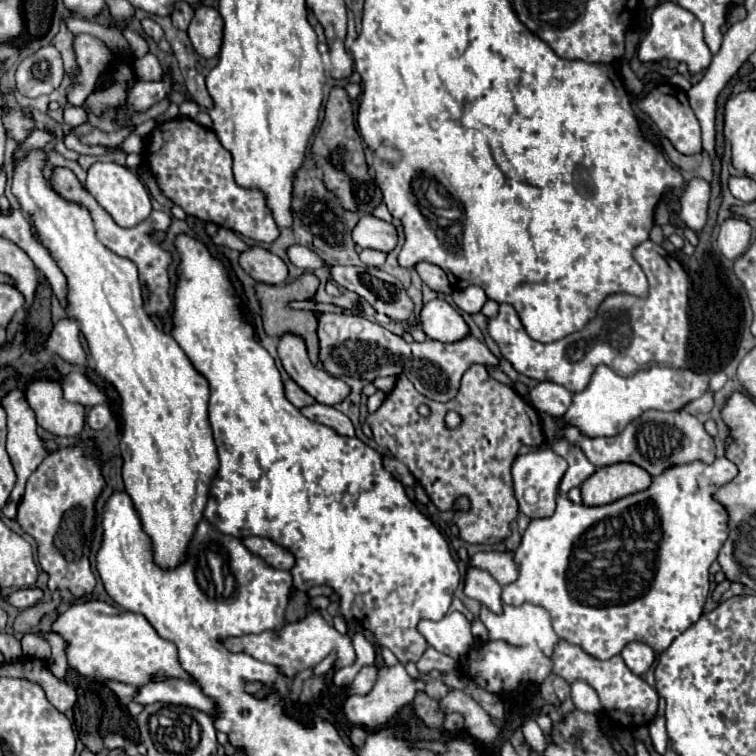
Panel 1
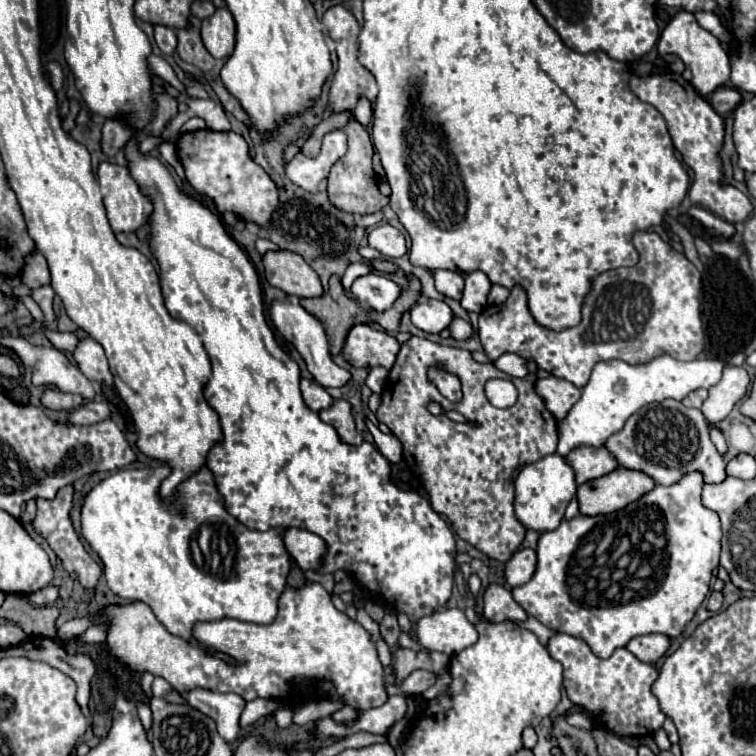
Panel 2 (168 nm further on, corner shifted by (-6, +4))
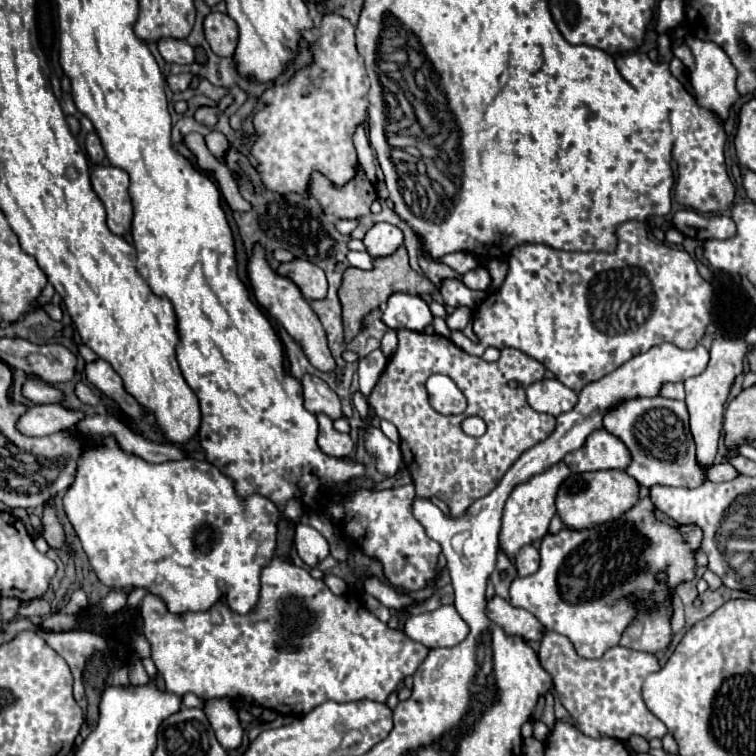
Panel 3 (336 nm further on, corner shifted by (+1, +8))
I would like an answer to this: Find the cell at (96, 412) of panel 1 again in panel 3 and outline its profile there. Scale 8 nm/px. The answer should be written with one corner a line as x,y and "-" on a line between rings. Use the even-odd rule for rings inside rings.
31,405
19,419
17,429
25,435
53,435
67,427
73,427
85,413
63,405

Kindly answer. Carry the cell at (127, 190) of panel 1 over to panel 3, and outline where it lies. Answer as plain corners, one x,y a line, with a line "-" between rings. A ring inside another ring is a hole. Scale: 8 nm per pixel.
95,167
91,173
91,185
107,211
107,227
115,235
125,235
131,227
131,199
127,193
129,175
117,167

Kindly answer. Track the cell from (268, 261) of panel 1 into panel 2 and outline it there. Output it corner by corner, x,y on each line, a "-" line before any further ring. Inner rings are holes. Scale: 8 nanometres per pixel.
270,251
264,255
266,279
294,299
312,299
324,293
318,273
292,251

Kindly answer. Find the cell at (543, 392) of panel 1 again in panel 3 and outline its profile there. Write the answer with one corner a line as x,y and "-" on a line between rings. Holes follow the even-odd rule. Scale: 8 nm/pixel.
541,379
527,387
527,401
535,411
557,417
575,407
577,393
559,379

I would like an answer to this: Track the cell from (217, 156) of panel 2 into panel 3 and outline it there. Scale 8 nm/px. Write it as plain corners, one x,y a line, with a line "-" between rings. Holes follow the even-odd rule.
211,131
209,135
205,135
205,145
209,149
209,153
221,161
221,163
227,163
227,151
229,151
229,141
223,133
219,131

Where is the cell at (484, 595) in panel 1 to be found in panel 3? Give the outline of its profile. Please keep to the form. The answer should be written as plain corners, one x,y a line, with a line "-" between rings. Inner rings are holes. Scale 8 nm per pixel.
499,595
487,601
485,611
491,621
499,623
511,635
521,635
525,641
539,641
543,637
543,625
529,611
513,607

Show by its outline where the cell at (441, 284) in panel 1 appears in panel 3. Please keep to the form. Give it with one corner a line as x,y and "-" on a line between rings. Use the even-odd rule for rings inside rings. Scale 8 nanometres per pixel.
445,279
441,283
439,291
441,291
443,299
445,299
445,305
451,305
451,307
461,307
461,305
477,307
487,297
485,291
467,289
459,279

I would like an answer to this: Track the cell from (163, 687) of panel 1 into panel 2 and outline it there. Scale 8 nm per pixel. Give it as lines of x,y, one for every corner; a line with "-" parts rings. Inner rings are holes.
192,689
184,693
186,701
202,711
204,715
212,717
218,725
218,733
222,739
228,743
234,743
238,739
240,731
240,713
246,705
246,701
236,695
236,693
216,693
216,691
206,691
206,689

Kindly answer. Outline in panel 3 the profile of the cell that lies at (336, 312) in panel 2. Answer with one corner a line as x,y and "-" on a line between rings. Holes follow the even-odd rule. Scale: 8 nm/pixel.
399,247
395,253
387,257
375,257
373,259
373,269
363,271
357,267
349,267
343,273
343,283
339,287
339,301
343,307
343,329
345,329
345,343
349,343
361,329
363,329
363,319
373,311
379,309
381,303
393,295
393,293
415,293
415,295
429,295
433,289
431,281
425,275
415,273
409,267
407,261
407,251
405,247

